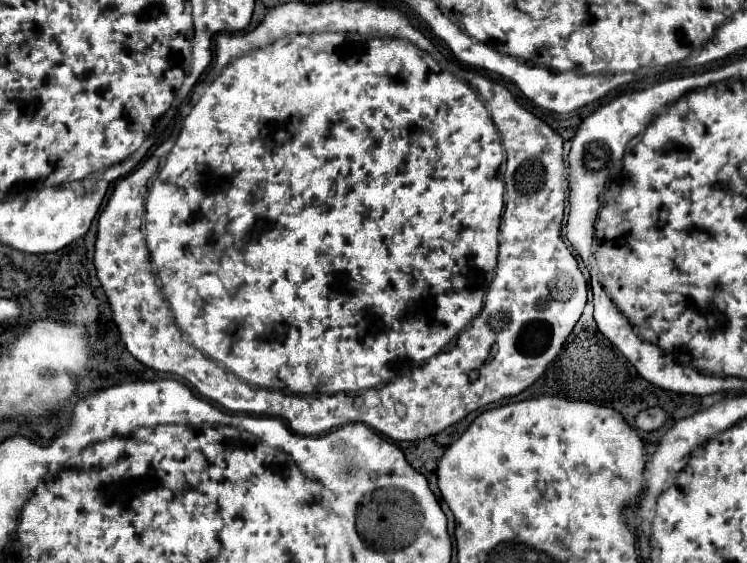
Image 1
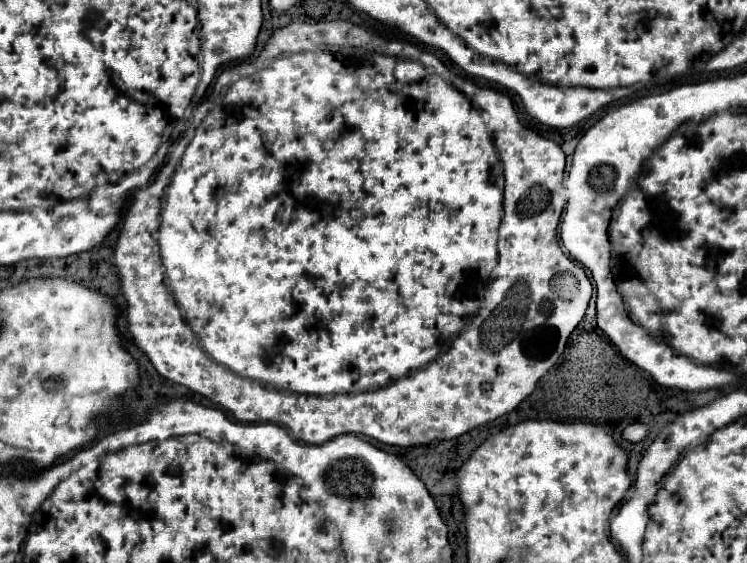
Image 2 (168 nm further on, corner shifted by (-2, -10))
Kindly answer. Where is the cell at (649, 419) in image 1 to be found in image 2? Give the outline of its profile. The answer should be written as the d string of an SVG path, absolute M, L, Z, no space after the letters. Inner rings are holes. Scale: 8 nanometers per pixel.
M633 423L633 425L625 427L625 431L623 431L623 437L625 437L627 441L631 441L631 443L639 443L639 441L643 441L647 435L649 435L649 427L647 427L645 423Z

